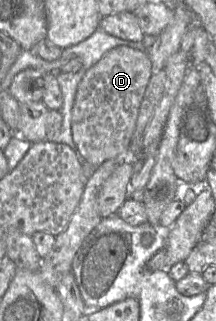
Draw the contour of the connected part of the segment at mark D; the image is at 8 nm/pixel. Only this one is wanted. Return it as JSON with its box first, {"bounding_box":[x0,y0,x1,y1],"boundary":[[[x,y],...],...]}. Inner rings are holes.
{"bounding_box":[71,46,152,166],"boundary":[[[129,46],[114,47],[92,67],[78,84],[72,108],[71,130],[75,145],[90,166],[128,156],[139,108],[152,74],[146,52]]]}

